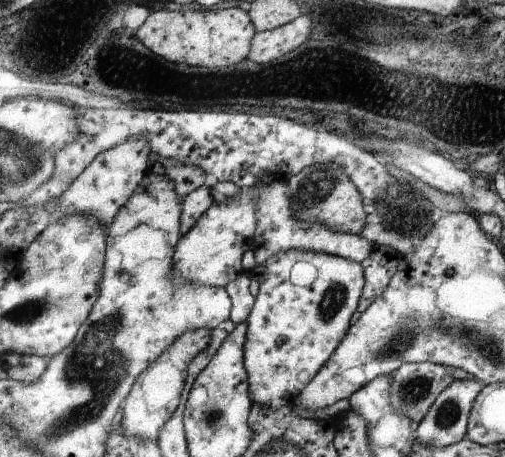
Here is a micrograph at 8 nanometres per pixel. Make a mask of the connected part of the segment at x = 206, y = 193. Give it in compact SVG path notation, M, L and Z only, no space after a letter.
M214 180L202 185L196 191L184 197L182 204L181 229L177 236L186 235L198 224L198 220L216 203L212 184Z

